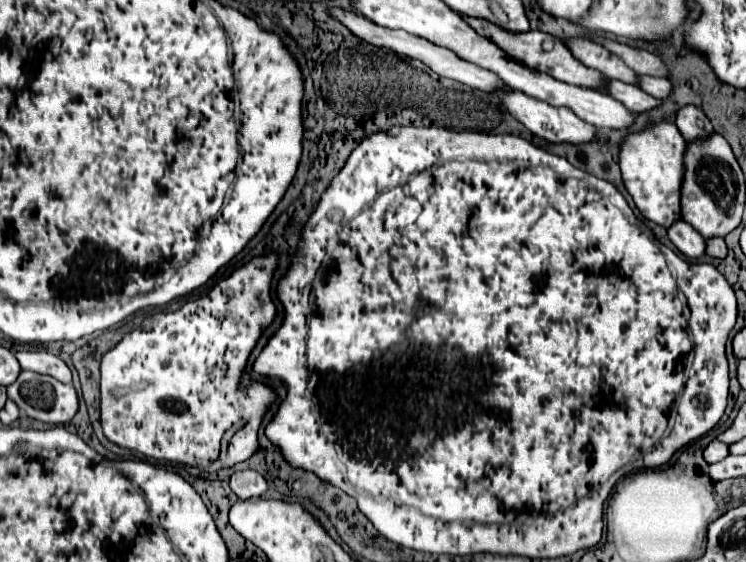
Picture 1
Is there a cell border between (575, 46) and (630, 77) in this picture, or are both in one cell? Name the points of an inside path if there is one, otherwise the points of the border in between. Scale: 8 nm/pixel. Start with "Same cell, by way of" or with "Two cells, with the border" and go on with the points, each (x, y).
Same cell, by way of (601, 63)

